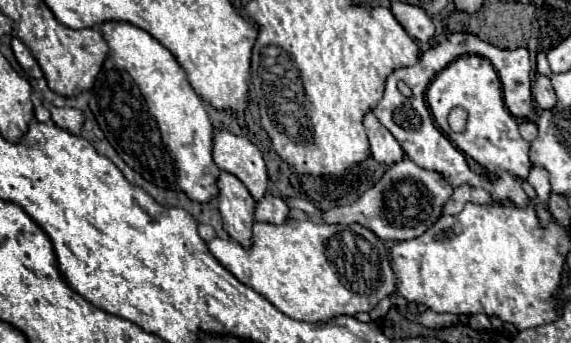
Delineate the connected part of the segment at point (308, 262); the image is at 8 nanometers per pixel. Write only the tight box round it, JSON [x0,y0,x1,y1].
[208,219,396,323]

